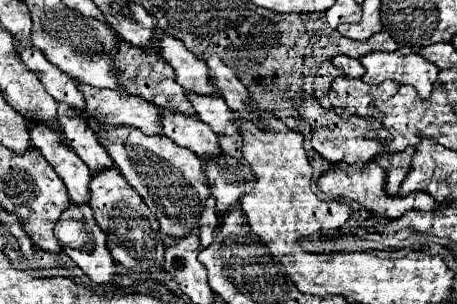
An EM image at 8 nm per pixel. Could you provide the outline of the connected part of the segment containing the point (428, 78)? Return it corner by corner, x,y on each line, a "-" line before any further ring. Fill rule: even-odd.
407,45
395,49
393,53
367,53
361,59
361,65
367,69
367,73
361,77
365,83
377,85
385,79
391,79
399,85
413,85
423,99
429,97
439,73
439,67
435,67
435,63
427,61

